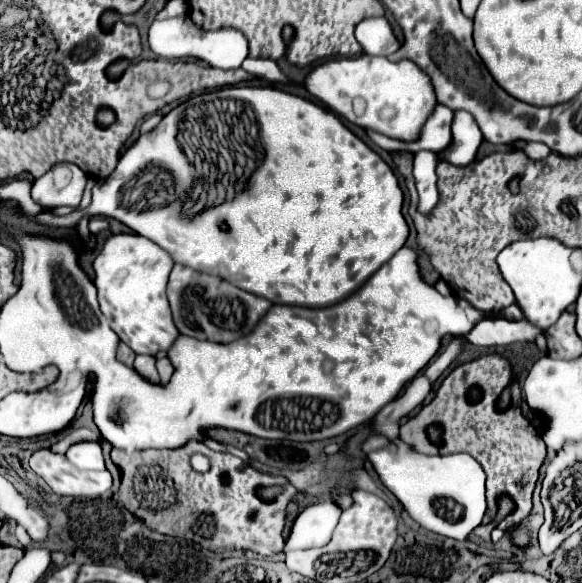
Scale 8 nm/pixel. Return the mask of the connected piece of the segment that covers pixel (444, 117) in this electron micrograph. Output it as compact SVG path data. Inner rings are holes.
M437 105L437 115L431 113L429 121L425 121L421 129L421 137L415 141L417 151L419 149L429 149L429 151L441 151L449 143L449 129L451 129L451 119L453 111L445 105Z

